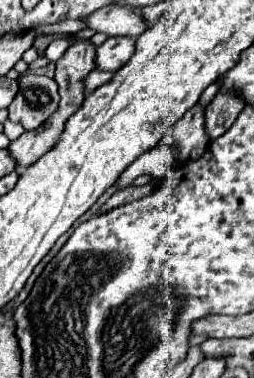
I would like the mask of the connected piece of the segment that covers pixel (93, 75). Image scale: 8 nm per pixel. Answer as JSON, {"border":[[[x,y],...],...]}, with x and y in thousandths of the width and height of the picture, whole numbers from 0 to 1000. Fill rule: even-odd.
{"border":[[[362,185],[354,196],[346,196],[346,206],[339,206],[339,249],[362,249],[386,228],[402,228],[402,222],[417,222],[417,217],[433,217],[441,212],[441,190],[402,190],[402,185]]]}

